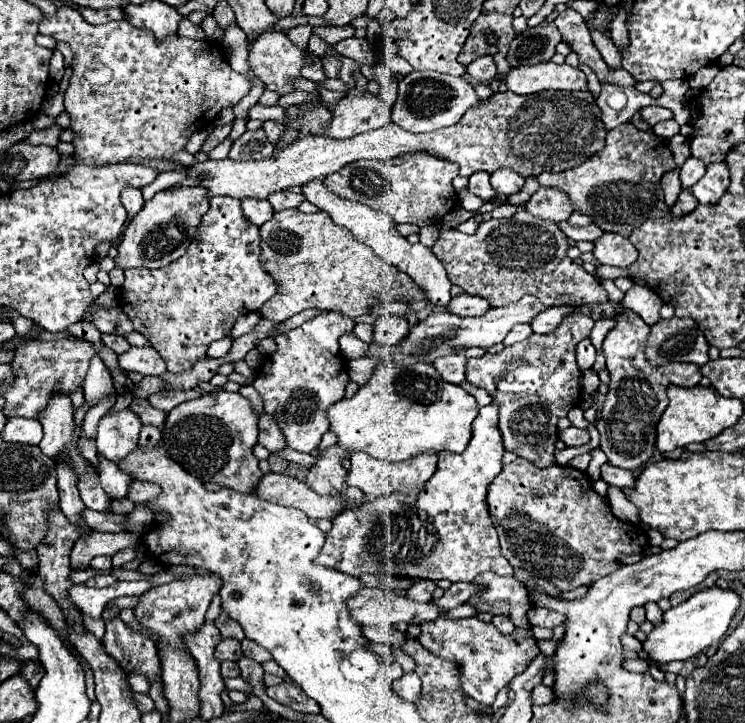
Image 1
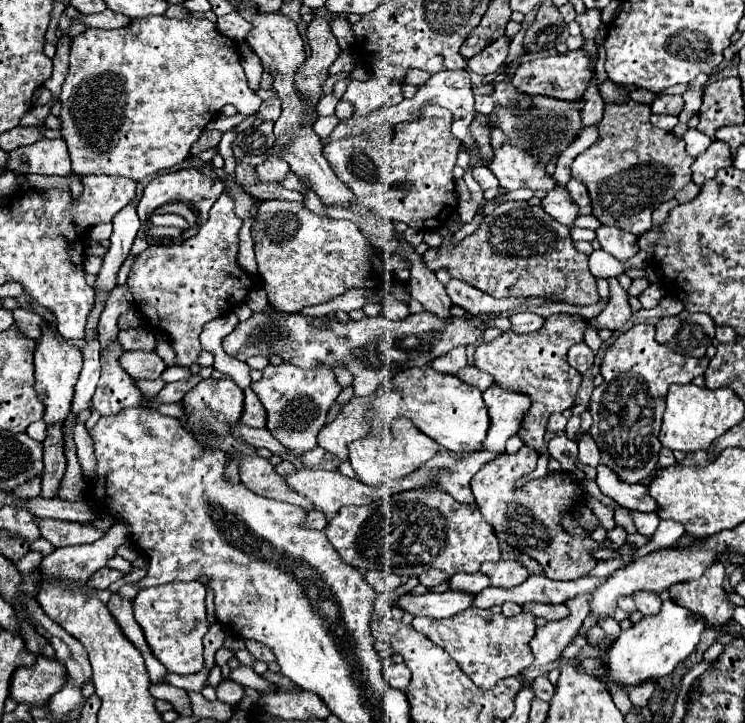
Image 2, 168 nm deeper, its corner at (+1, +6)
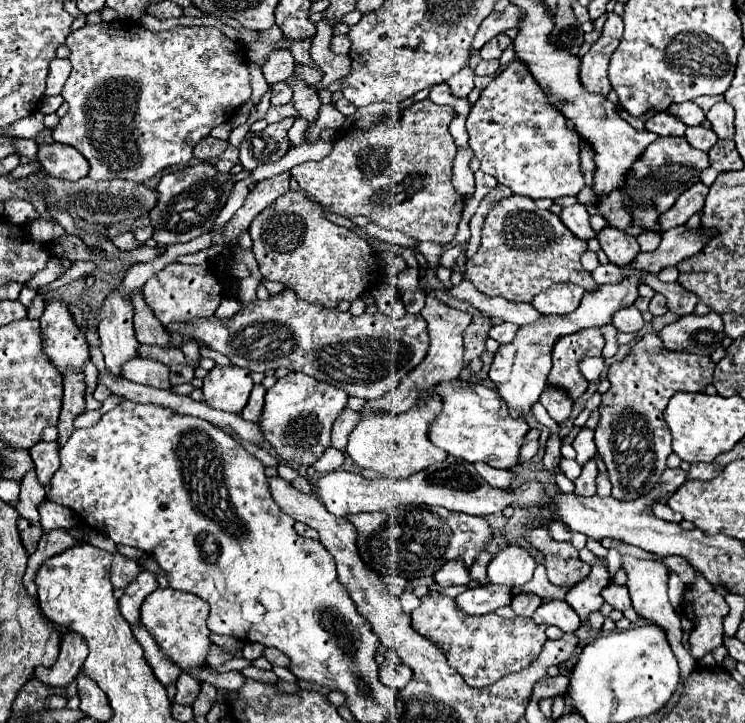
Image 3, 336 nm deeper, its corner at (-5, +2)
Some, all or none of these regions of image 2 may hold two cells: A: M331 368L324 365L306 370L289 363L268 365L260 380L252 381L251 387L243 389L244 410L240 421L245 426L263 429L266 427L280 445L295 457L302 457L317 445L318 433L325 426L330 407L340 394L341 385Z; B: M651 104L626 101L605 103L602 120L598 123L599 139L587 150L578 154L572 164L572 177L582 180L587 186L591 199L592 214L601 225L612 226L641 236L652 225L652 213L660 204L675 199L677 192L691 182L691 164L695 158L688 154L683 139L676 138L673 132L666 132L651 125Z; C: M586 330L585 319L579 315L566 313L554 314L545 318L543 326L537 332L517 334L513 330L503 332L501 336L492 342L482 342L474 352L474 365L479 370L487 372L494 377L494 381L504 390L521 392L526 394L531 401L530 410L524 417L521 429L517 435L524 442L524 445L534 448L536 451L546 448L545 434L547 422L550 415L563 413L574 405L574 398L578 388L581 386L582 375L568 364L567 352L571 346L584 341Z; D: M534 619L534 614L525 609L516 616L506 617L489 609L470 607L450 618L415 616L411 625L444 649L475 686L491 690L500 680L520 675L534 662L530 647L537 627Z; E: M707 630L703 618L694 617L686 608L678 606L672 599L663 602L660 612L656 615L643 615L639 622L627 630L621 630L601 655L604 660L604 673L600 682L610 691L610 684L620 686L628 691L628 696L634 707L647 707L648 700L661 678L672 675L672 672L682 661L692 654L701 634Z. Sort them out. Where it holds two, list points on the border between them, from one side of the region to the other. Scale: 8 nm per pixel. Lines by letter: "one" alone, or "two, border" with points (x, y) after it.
A: two, border (251, 387), (263, 406), (265, 426)
B: one
C: one
D: one
E: two, border (656, 682), (651, 680), (644, 681), (626, 690)

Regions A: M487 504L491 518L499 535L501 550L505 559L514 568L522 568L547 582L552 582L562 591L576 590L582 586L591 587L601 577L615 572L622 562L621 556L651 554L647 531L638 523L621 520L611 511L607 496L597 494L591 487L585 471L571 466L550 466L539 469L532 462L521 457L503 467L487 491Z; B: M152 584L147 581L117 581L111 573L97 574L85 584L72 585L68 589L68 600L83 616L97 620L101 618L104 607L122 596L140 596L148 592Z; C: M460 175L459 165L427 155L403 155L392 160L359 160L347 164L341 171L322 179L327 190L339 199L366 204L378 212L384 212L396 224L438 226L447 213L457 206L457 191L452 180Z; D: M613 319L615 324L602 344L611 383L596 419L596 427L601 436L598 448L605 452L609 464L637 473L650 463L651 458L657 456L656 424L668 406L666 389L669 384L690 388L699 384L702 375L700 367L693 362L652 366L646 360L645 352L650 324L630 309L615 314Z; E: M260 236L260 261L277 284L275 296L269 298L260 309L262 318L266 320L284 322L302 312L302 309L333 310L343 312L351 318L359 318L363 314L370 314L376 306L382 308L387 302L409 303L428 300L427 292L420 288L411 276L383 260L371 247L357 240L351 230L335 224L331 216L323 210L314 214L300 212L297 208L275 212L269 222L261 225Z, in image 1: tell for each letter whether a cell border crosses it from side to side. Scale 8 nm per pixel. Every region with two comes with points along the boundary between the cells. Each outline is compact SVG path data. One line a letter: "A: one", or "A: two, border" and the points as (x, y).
A: one
B: two, border (117, 581), (103, 587), (85, 584)
C: one
D: one
E: one

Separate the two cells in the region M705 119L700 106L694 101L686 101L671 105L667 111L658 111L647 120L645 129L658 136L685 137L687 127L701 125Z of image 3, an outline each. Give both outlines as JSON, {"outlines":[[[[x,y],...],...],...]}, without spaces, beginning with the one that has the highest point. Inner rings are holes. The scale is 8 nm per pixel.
{"outlines":[[[[694,101],[675,103],[667,109],[667,113],[675,115],[686,127],[701,125],[706,119],[704,111]]],[[[658,111],[655,116],[647,120],[645,126],[646,130],[658,136],[685,137],[685,130],[687,130],[686,124],[667,111]]]]}

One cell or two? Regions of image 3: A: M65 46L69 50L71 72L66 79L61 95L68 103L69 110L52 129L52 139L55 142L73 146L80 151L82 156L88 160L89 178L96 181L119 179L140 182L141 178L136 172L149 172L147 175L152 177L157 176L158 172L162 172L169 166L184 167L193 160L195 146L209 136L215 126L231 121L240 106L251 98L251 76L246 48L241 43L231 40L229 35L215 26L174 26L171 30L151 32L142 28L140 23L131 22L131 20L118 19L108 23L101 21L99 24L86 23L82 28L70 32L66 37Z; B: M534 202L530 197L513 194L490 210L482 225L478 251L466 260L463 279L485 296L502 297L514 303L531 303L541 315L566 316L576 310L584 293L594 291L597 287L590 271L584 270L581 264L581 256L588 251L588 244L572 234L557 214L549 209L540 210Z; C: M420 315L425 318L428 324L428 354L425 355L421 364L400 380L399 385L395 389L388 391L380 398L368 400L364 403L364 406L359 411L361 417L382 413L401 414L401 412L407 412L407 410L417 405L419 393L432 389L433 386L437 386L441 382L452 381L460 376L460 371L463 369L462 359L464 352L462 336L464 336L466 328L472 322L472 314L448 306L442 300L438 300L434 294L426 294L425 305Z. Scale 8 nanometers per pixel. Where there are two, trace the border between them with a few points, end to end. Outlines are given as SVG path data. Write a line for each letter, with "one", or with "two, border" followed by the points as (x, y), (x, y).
A: one
B: two, border (585, 292), (575, 283), (559, 282), (540, 291), (531, 302)
C: one

